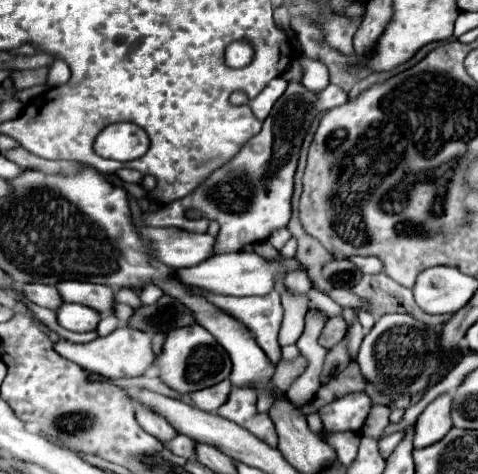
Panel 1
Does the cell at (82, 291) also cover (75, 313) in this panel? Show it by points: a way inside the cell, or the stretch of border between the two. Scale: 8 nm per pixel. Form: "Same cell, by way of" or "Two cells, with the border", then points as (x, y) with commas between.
Two cells, with the border (64, 301), (82, 304), (83, 306), (89, 306), (89, 308), (94, 308), (95, 310), (97, 310), (97, 312), (100, 313)

